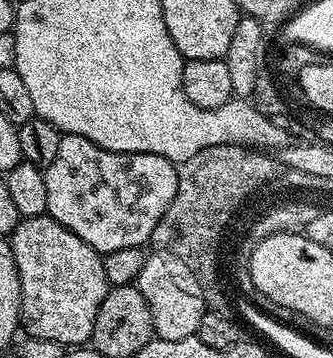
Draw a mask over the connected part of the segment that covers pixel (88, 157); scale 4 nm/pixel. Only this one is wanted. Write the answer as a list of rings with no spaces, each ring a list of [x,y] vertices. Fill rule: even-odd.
[[[63,135],[56,158],[52,158],[52,162],[44,171],[46,173],[46,185],[48,186],[48,206],[46,207],[48,215],[56,222],[60,222],[60,226],[72,230],[76,234],[76,238],[88,242],[88,246],[92,246],[100,254],[105,254],[112,250],[142,248],[156,230],[160,218],[164,218],[168,206],[172,206],[172,198],[176,198],[178,168],[168,158],[164,158],[160,154],[148,154],[147,152],[110,152],[107,148],[96,146],[96,142],[92,142],[88,138],[80,138],[79,136]]]

